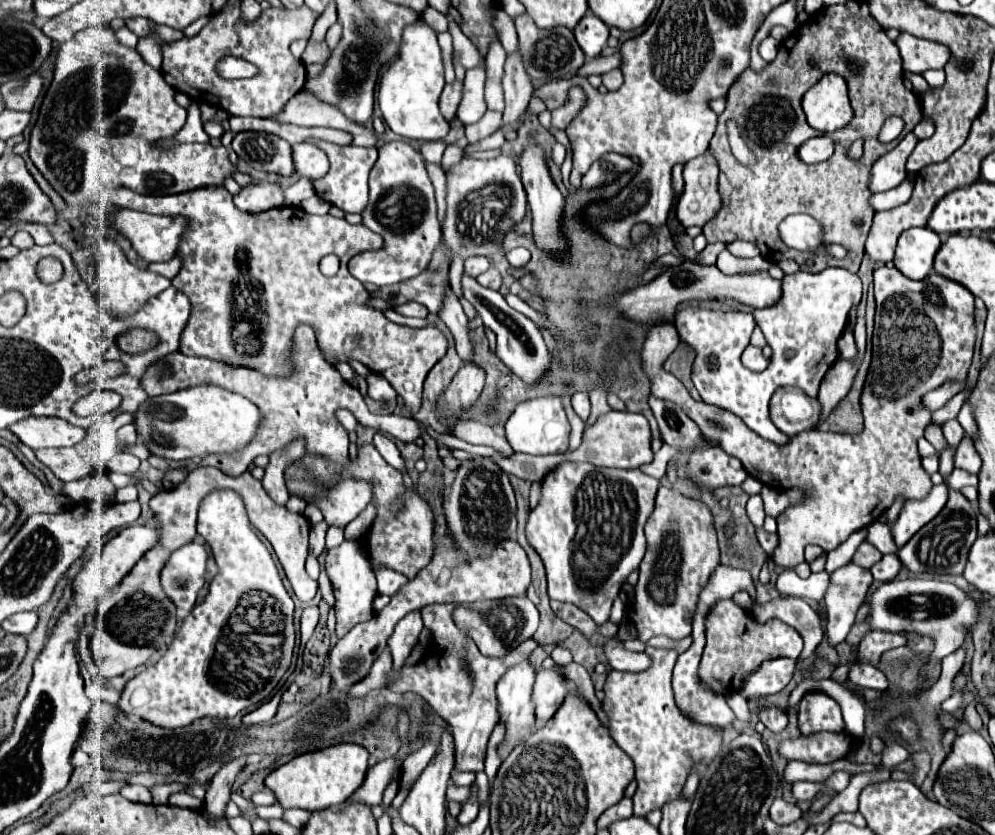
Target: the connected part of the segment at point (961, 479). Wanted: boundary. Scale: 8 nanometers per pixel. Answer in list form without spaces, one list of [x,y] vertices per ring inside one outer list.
[[[954,469],[952,475],[950,475],[950,479],[948,479],[948,483],[950,483],[950,487],[954,487],[954,489],[962,489],[962,487],[966,487],[966,485],[976,487],[976,485],[978,485],[978,475],[968,473],[968,471],[964,471],[964,469]]]

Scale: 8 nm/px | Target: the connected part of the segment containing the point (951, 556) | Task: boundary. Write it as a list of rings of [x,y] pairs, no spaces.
[[[950,489],[946,507],[928,525],[924,525],[924,529],[920,529],[920,533],[916,533],[912,541],[908,541],[902,549],[898,549],[898,557],[910,571],[960,575],[964,571],[968,549],[972,547],[974,539],[976,539],[976,511],[960,491]]]

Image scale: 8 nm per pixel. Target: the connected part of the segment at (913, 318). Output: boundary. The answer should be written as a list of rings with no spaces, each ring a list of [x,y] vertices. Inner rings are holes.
[[[880,265],[874,269],[874,293],[876,293],[876,325],[872,335],[872,363],[866,375],[866,383],[860,397],[860,409],[864,417],[864,429],[858,435],[844,435],[844,433],[824,433],[812,429],[808,433],[800,433],[790,439],[788,445],[772,445],[770,441],[760,439],[752,429],[748,429],[738,417],[732,413],[724,413],[714,405],[704,405],[704,401],[694,401],[686,387],[668,371],[662,369],[664,359],[678,347],[680,339],[672,325],[652,327],[642,349],[644,371],[652,377],[652,395],[658,399],[668,399],[684,409],[692,421],[700,427],[700,431],[718,441],[720,447],[738,457],[744,469],[760,479],[764,485],[774,489],[800,489],[804,493],[802,501],[788,507],[776,517],[778,523],[778,547],[772,553],[772,561],[780,567],[796,567],[805,561],[804,547],[818,545],[824,551],[836,549],[844,543],[854,531],[874,523],[882,511],[886,511],[898,497],[912,501],[922,499],[930,493],[932,481],[930,475],[924,471],[918,455],[916,441],[924,435],[926,425],[930,423],[930,409],[922,403],[922,397],[928,391],[938,389],[946,381],[964,381],[968,377],[968,369],[972,363],[974,341],[976,341],[976,327],[974,327],[974,295],[964,289],[962,285],[940,277],[938,273],[930,273],[926,279],[912,281],[904,277],[898,269]]]

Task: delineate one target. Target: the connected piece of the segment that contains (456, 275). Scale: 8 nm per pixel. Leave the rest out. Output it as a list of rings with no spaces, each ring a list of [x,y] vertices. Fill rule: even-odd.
[[[455,257],[450,267],[450,285],[458,298],[462,297],[461,278],[464,272],[464,260]]]

